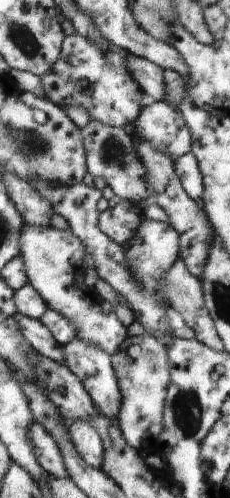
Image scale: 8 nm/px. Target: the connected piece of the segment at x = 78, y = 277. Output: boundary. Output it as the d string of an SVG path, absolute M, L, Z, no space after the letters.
M24 224L19 242L20 255L26 268L28 283L41 295L48 308L61 313L75 324L77 339L84 340L111 356L115 355L121 343L128 337L127 325L120 316L119 309L104 301L94 288L85 285L86 266L83 258L87 252L81 240L72 233L71 229L60 231L51 225L47 227L27 227Z

